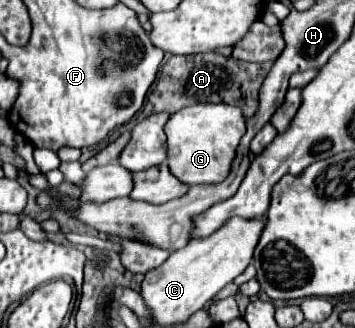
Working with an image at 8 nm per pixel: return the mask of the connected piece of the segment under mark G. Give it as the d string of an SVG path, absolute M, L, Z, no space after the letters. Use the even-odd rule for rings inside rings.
M195 104L175 112L165 124L167 166L171 174L187 186L221 184L229 174L235 148L245 134L245 118L229 104Z

